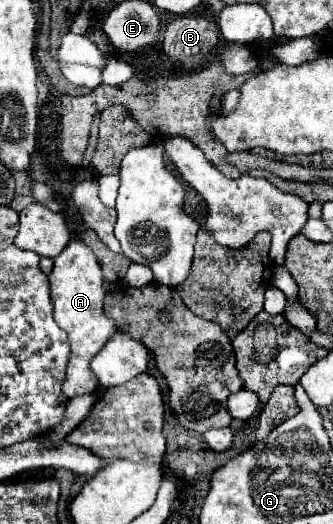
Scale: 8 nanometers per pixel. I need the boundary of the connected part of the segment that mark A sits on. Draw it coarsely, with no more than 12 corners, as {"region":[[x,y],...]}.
{"region":[[72,239],[50,279],[68,333],[66,399],[96,393],[90,361],[118,331],[94,253]]}

